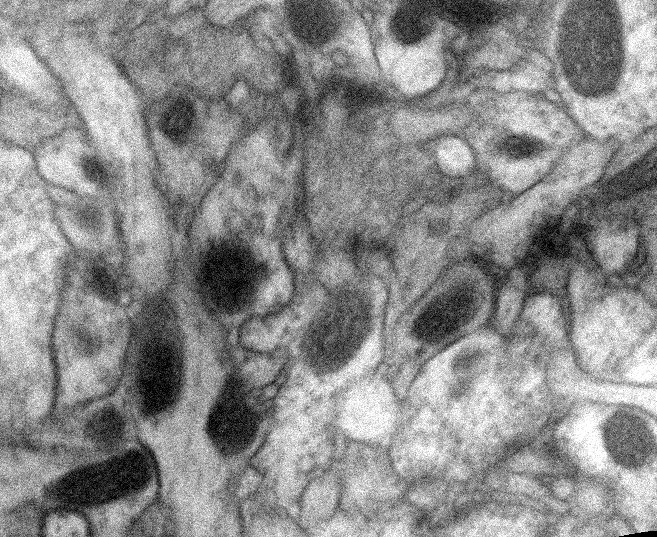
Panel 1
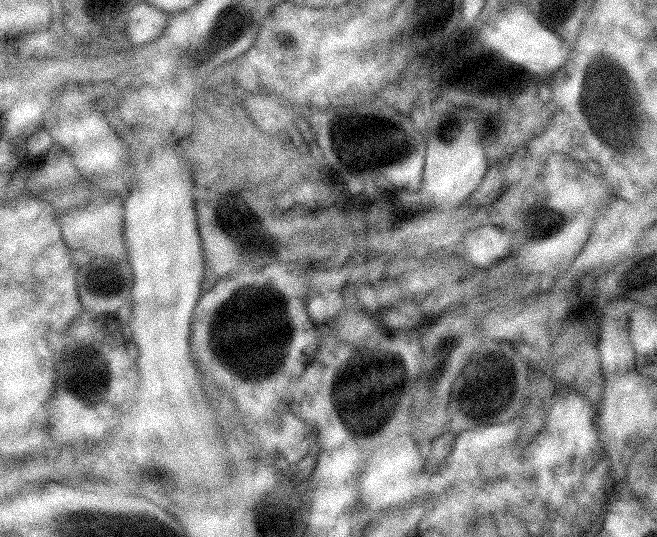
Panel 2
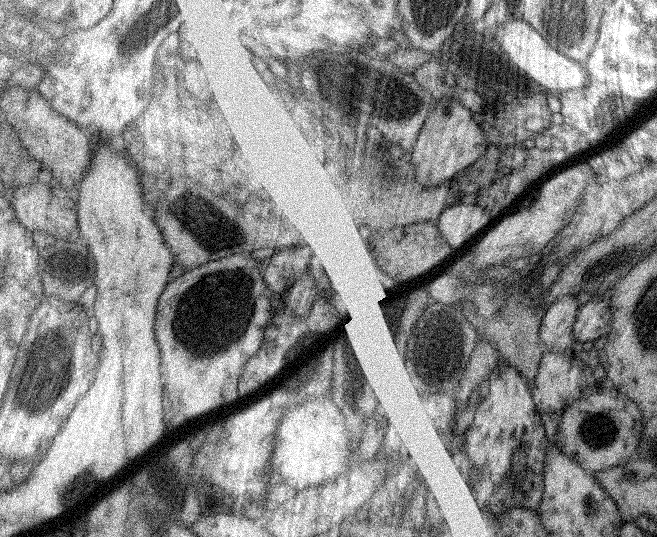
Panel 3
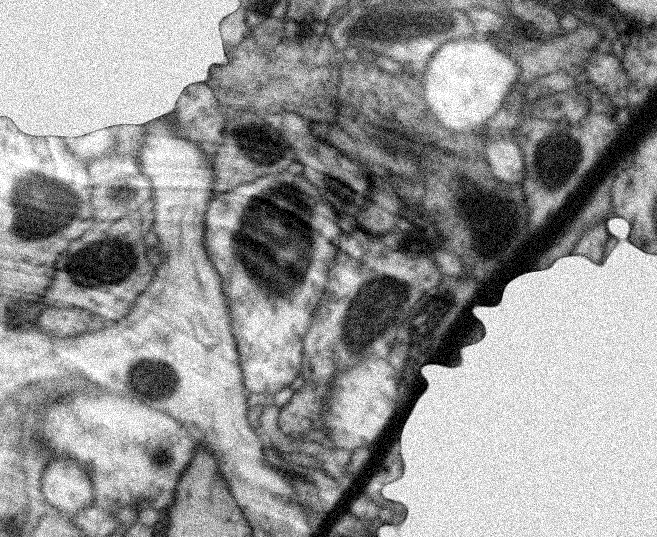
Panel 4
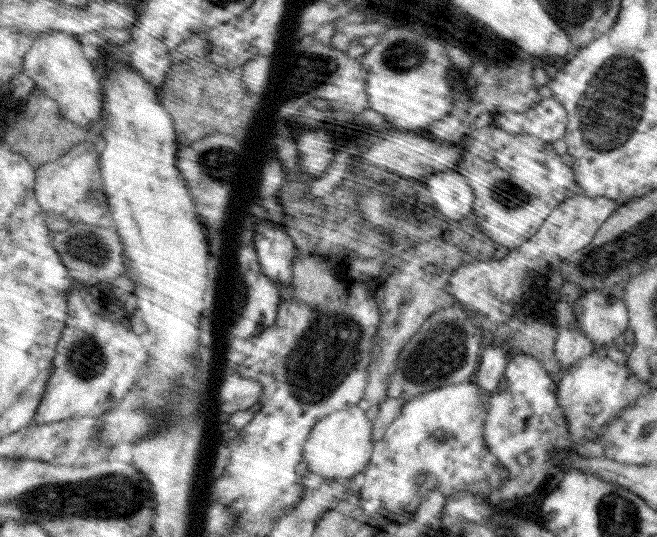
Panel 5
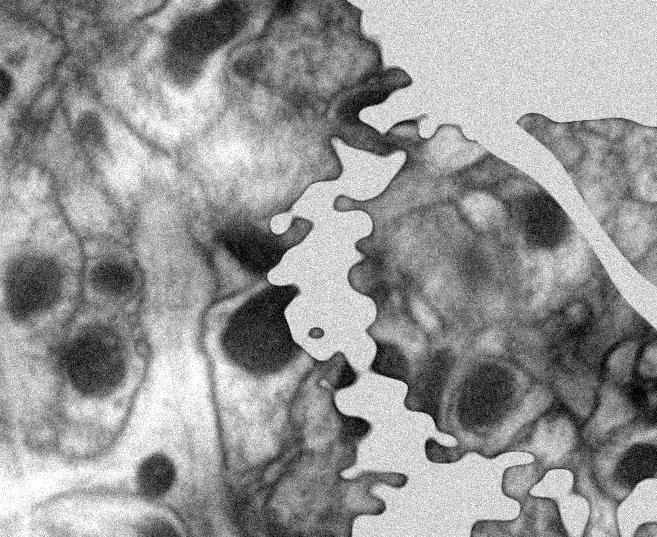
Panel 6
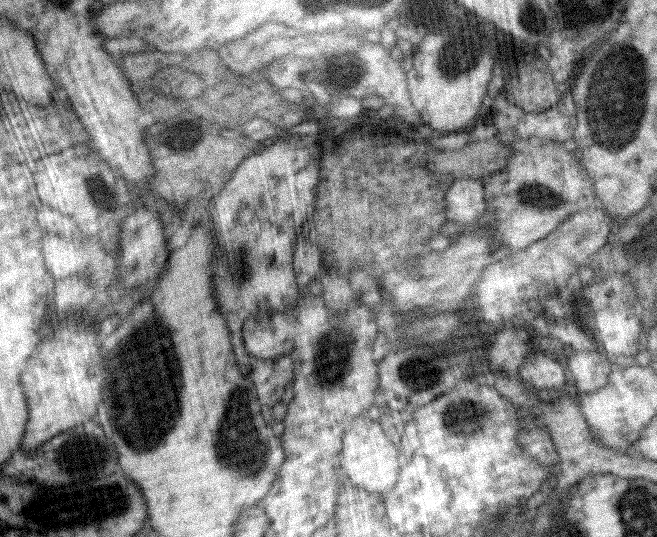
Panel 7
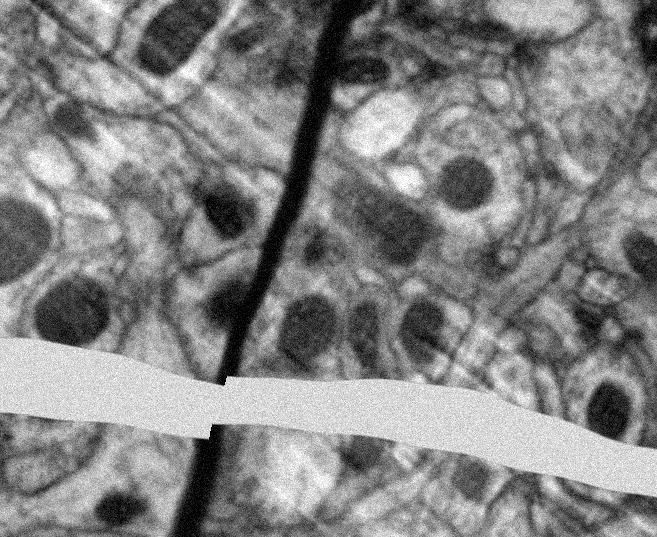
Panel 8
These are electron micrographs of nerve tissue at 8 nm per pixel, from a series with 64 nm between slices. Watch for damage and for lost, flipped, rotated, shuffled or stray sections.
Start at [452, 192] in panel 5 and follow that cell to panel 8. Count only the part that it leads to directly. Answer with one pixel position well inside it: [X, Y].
[407, 179]

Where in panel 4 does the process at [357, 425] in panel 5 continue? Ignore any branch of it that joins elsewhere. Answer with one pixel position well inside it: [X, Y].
[362, 400]

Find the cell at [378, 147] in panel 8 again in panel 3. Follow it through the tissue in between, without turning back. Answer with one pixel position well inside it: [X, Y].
[452, 140]

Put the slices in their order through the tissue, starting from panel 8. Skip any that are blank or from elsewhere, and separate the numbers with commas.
8, 4, 6, 3, 2, 5, 1, 7

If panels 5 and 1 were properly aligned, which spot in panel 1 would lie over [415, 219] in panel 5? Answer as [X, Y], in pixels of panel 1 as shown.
[417, 182]

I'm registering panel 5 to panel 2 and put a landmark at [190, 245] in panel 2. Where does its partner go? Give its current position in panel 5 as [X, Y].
[181, 204]

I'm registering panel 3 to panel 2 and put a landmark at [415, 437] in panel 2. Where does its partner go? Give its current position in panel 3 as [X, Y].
[344, 411]

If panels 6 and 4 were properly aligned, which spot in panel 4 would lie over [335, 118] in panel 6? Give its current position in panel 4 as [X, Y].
[338, 41]

